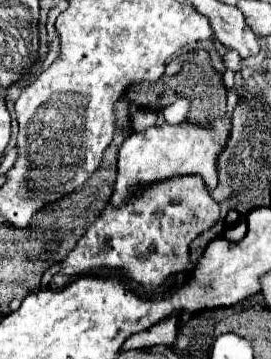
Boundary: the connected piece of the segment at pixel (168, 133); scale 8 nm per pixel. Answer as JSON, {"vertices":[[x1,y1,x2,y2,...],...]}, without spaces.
{"vertices":[[225,115,225,117,217,117,207,127,191,125,183,121,179,125,165,123,161,127,149,127,143,133,131,133,119,149,119,171,109,205,117,209,129,199,129,195,135,189,181,175,199,175,209,187,215,187,217,185,215,165,221,149,229,139,229,123,231,117]]}

